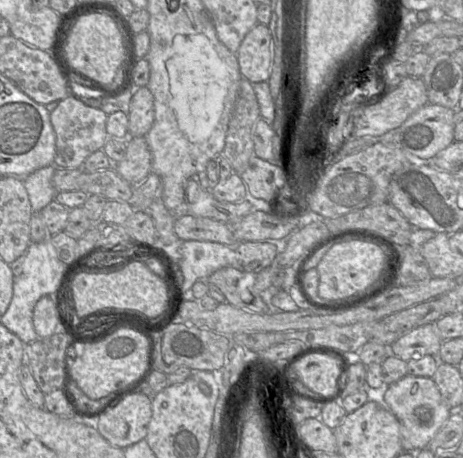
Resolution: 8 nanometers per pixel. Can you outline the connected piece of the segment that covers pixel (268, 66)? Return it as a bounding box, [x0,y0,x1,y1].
[235,23,273,84]

